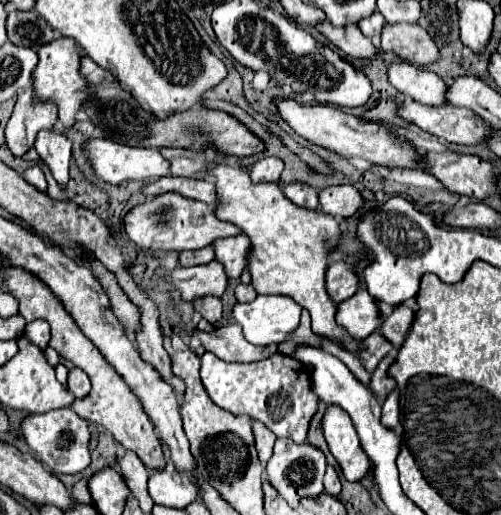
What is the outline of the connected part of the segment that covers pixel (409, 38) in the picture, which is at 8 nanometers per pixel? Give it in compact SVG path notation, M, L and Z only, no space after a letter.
M386 24L382 30L382 50L414 66L428 66L440 58L432 36L418 24Z

